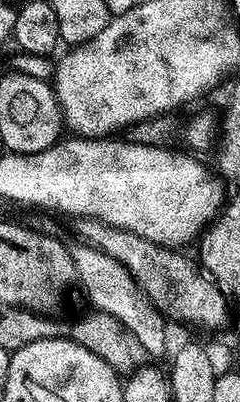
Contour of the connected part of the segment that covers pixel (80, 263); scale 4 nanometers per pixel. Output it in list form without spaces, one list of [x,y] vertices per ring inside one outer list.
[[[85,242],[77,243],[69,245],[70,257],[74,259],[77,279],[80,284],[82,280],[83,286],[86,287],[87,298],[94,303],[91,305],[97,311],[112,314],[116,322],[123,324],[132,334],[132,338],[140,342],[142,351],[147,357],[162,356],[166,351],[169,353],[171,348],[170,336],[166,333],[167,317],[159,312],[158,307],[146,297],[144,290],[140,290],[136,278],[132,278],[132,274],[124,266],[120,266],[116,258],[108,258],[108,254],[91,248]]]

